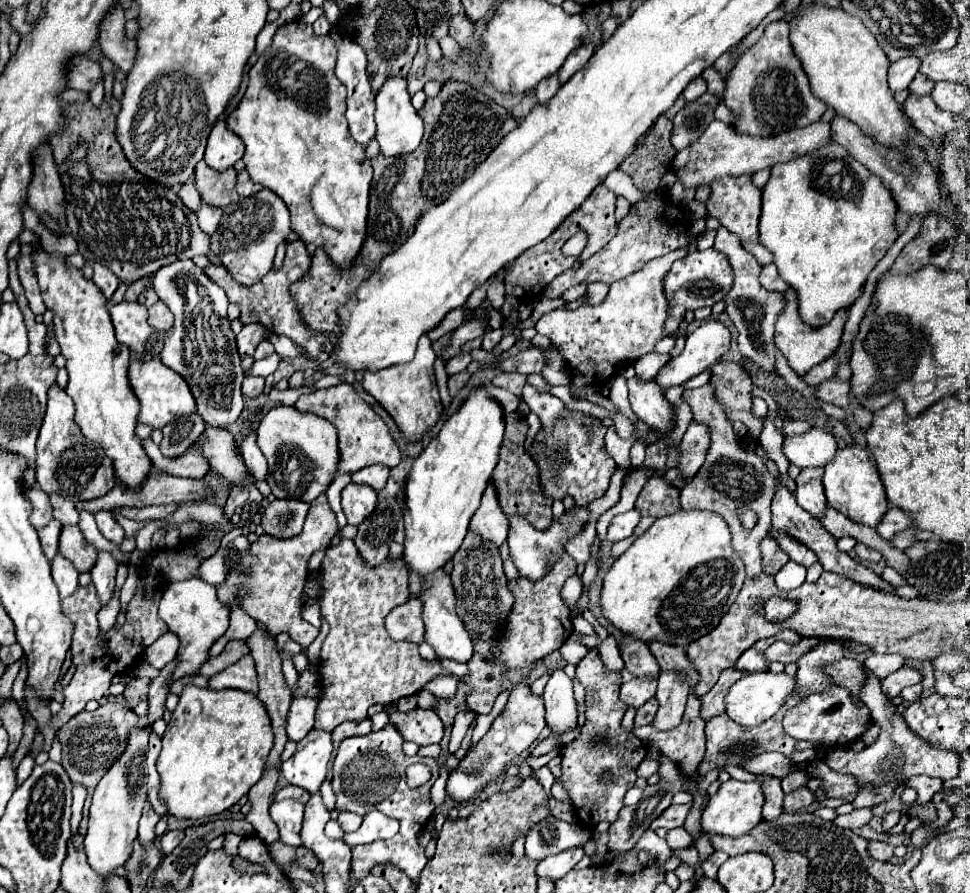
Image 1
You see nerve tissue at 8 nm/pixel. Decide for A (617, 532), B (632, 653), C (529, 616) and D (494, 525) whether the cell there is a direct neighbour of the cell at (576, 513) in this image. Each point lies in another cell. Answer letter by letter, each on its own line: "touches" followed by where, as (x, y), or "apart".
A: apart
B: apart
C: touches (546, 573)
D: touches (508, 530)

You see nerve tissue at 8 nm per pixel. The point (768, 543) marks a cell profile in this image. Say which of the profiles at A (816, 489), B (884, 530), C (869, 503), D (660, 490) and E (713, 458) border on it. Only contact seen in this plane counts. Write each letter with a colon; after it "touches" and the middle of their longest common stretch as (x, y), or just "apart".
A: apart
B: apart
C: apart
D: apart
E: touches (760, 552)

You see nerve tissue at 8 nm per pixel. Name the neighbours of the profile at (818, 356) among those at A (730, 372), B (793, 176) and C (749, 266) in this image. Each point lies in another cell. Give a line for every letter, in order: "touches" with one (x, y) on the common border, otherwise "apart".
A: apart
B: touches (803, 318)
C: touches (776, 319)

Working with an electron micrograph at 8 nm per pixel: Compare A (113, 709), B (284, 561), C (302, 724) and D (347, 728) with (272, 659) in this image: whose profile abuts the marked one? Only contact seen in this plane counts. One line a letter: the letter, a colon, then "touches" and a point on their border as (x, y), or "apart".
A: apart
B: touches (264, 630)
C: touches (286, 719)
D: apart

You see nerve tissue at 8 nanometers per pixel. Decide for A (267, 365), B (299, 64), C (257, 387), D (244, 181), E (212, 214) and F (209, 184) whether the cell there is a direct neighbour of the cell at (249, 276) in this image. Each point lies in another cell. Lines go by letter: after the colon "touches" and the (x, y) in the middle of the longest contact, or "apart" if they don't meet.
A: apart
B: touches (284, 202)
C: apart
D: touches (251, 195)
E: touches (218, 223)
F: touches (232, 203)

